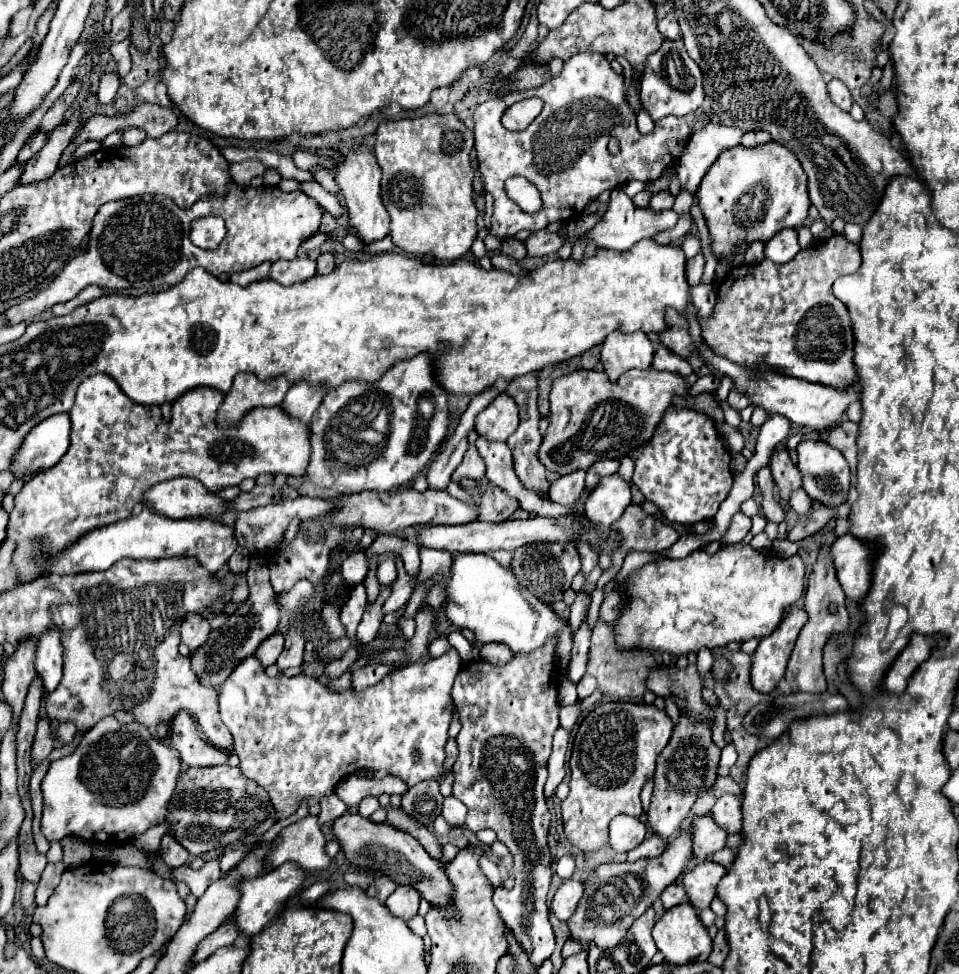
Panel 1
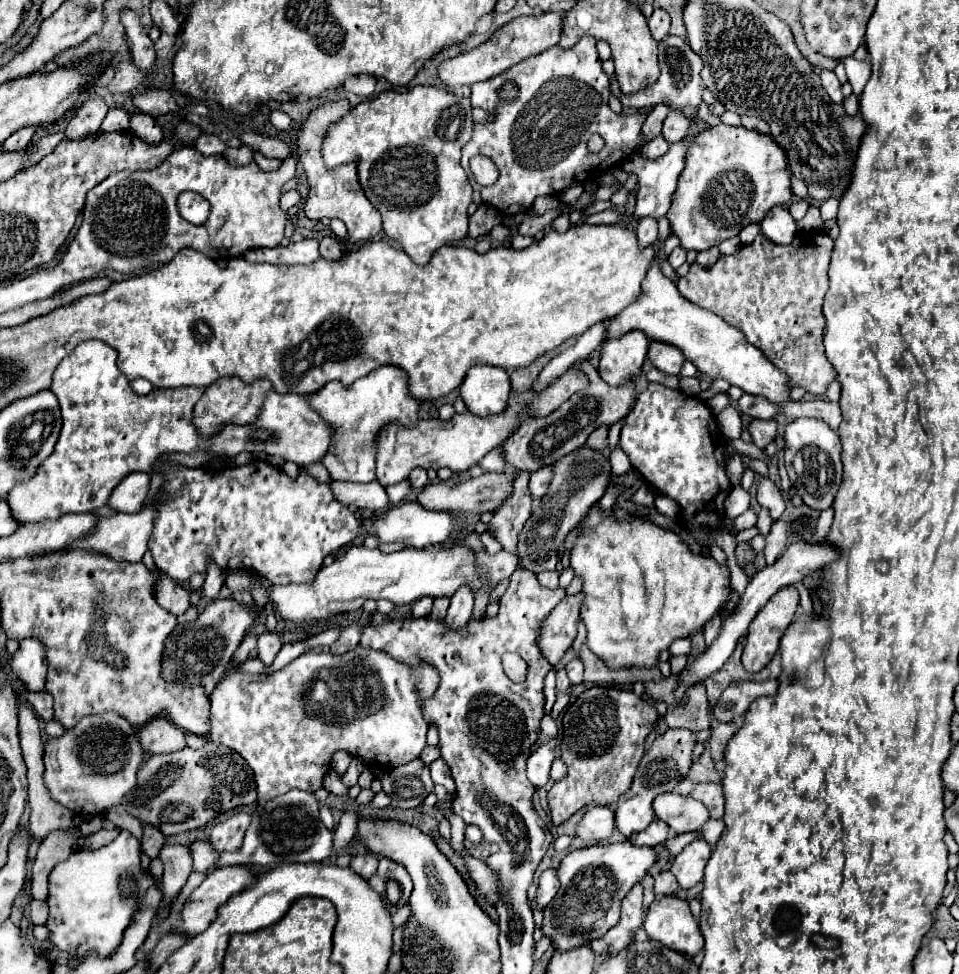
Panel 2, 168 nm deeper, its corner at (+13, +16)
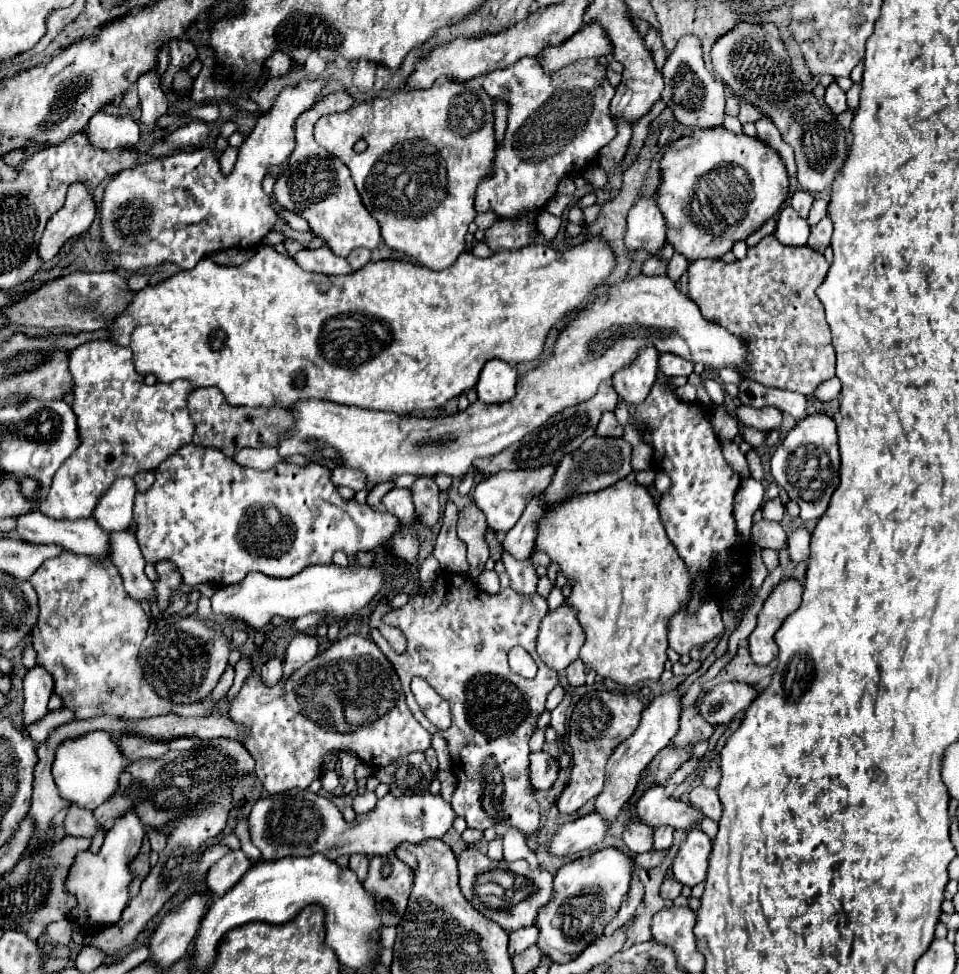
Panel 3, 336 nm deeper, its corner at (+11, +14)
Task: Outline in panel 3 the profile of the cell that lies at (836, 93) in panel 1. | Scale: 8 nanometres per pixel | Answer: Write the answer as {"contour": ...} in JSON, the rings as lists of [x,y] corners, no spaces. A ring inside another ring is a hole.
{"contour":[[[831,82],[825,90],[825,102],[829,104],[829,108],[835,112],[835,114],[841,114],[845,108],[847,108],[847,102],[845,102],[845,92],[839,88],[837,82]]]}

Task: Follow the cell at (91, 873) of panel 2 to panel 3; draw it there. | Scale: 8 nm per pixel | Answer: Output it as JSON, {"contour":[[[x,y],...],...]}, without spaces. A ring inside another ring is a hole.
{"contour":[[[127,812],[117,818],[113,830],[107,832],[105,842],[97,854],[87,850],[75,856],[75,862],[71,864],[71,870],[65,878],[65,890],[77,898],[77,910],[69,910],[69,918],[81,930],[91,932],[93,928],[109,928],[121,920],[121,912],[129,902],[129,884],[135,878],[129,862],[133,862],[133,858],[139,854],[143,836],[145,826],[135,812]]]}

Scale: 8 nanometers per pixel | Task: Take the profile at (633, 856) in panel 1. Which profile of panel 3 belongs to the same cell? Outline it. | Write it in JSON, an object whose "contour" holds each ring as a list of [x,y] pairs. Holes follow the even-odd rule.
{"contour":[[[671,826],[655,828],[655,836],[653,836],[653,848],[655,850],[665,850],[671,846],[671,842],[673,842],[673,828]]]}

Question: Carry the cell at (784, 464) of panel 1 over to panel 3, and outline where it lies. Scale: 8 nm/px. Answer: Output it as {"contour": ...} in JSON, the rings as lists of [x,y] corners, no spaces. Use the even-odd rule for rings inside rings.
{"contour":[[[739,406],[737,416],[745,426],[757,428],[765,434],[779,430],[781,426],[781,412],[775,408],[751,408],[751,406]]]}

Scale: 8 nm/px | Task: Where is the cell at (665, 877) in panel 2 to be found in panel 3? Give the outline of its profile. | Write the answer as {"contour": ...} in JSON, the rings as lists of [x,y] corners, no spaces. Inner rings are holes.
{"contour":[[[669,876],[663,884],[661,884],[661,898],[665,900],[665,904],[671,904],[679,894],[681,894],[681,882],[677,882],[673,876]]]}

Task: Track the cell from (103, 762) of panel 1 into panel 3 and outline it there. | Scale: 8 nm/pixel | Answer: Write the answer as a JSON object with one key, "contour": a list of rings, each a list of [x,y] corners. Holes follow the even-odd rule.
{"contour":[[[95,730],[77,738],[67,738],[59,744],[53,762],[53,778],[65,800],[81,808],[95,810],[117,792],[117,778],[131,762],[121,754],[121,748],[105,730]]]}

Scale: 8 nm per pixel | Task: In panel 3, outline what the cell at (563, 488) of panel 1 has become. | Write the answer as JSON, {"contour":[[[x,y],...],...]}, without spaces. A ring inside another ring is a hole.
{"contour":[[[535,496],[525,512],[523,518],[517,522],[517,526],[513,530],[507,532],[503,546],[517,558],[527,558],[533,548],[535,548],[535,530],[537,530],[537,520],[541,516],[541,498]]]}

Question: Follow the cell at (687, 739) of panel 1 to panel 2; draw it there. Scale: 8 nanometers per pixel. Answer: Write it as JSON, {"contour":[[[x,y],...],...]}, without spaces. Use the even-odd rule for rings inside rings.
{"contour":[[[667,728],[661,736],[655,738],[655,742],[647,750],[645,758],[641,758],[641,762],[639,762],[631,788],[617,800],[617,806],[615,806],[615,824],[627,840],[629,840],[629,836],[643,832],[653,822],[655,814],[651,808],[651,800],[655,800],[655,796],[659,792],[673,790],[677,786],[677,782],[687,776],[687,772],[691,768],[693,746],[695,746],[695,732],[685,732],[681,728]]]}

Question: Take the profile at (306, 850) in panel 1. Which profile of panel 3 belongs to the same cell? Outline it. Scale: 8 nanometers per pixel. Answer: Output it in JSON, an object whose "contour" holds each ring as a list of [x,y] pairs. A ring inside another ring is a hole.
{"contour":[[[309,790],[279,792],[255,802],[249,816],[251,842],[261,850],[263,860],[279,860],[285,856],[313,856],[317,852],[335,860],[355,852],[365,856],[387,856],[401,842],[421,842],[427,838],[441,838],[453,824],[453,808],[441,796],[413,794],[393,798],[387,794],[377,806],[353,822],[345,822],[339,808],[319,794]]]}

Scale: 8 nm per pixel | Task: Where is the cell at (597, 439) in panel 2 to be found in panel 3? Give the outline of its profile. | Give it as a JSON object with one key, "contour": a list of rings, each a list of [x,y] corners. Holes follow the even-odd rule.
{"contour":[[[605,412],[599,426],[597,426],[597,434],[601,436],[607,436],[607,438],[621,438],[623,436],[623,428],[619,426],[619,422],[615,420],[615,414],[613,412]]]}

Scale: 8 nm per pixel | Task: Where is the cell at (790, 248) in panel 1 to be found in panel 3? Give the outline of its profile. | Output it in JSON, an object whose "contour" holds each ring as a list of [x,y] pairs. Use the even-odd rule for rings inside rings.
{"contour":[[[785,206],[777,214],[775,238],[787,246],[805,246],[809,238],[809,224],[791,206]]]}

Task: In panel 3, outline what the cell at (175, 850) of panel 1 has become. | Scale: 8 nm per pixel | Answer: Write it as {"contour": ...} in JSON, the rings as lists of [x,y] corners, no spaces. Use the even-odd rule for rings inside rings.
{"contour":[[[145,834],[141,852],[135,858],[135,862],[131,862],[131,868],[133,868],[135,876],[147,876],[149,874],[149,854],[151,854],[151,846],[149,846],[149,836]]]}

